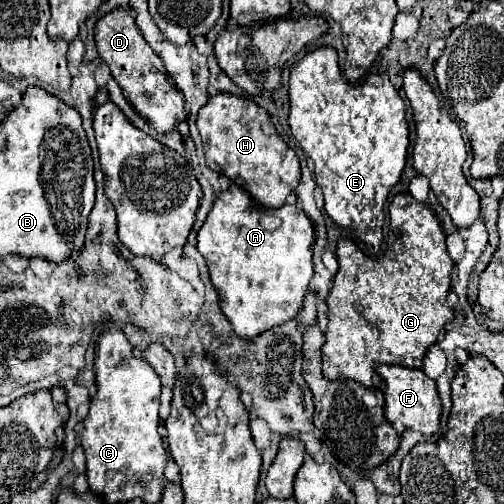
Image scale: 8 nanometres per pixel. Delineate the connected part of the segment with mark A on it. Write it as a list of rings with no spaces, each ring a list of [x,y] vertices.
[[[232,184],[228,190],[218,194],[212,212],[208,212],[202,228],[198,230],[198,250],[208,262],[210,280],[220,296],[220,308],[232,322],[234,332],[240,338],[252,340],[260,332],[284,324],[298,314],[302,300],[312,278],[312,244],[314,244],[314,224],[308,216],[298,210],[296,204],[284,204],[280,208],[266,208],[254,202],[254,198]]]

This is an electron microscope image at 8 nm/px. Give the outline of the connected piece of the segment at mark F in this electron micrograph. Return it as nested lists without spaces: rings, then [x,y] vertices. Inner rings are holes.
[[[378,364],[378,374],[386,384],[386,390],[384,390],[386,420],[390,420],[394,430],[402,432],[404,428],[412,428],[422,432],[424,436],[434,434],[440,426],[440,412],[442,412],[442,402],[436,392],[434,380],[430,380],[422,370],[392,366],[392,364]]]

